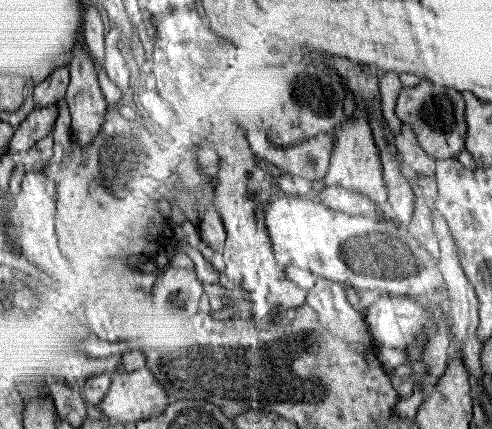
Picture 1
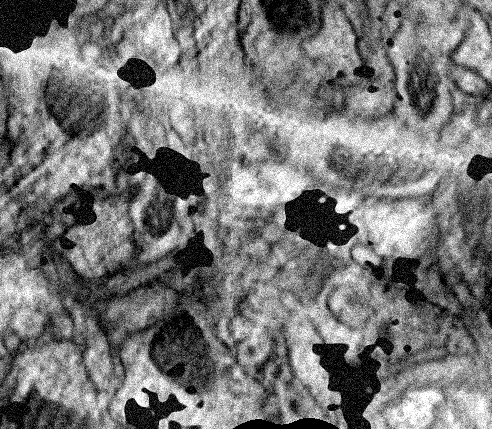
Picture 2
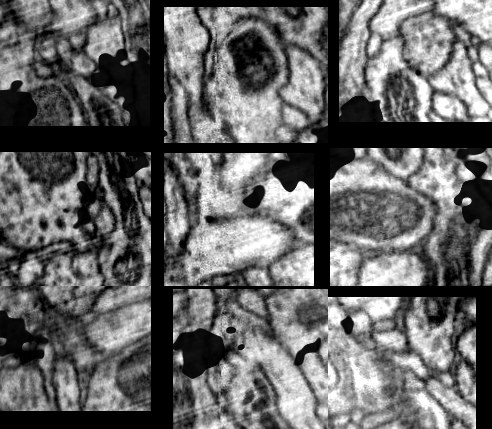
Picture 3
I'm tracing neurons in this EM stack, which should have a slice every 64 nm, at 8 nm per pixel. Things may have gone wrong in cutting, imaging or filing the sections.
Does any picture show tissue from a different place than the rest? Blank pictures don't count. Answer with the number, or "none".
none

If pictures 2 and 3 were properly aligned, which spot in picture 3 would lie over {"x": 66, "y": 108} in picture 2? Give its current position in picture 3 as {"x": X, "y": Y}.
{"x": 37, "y": 159}

